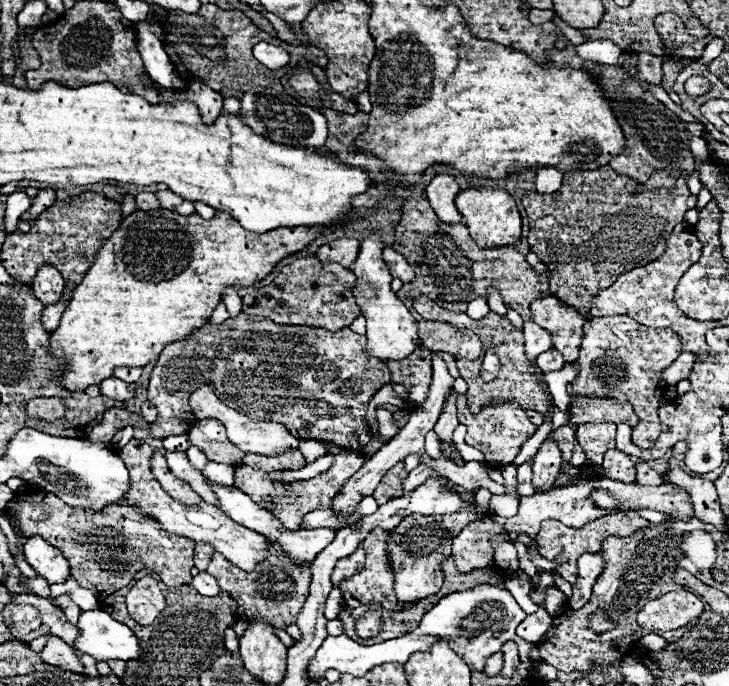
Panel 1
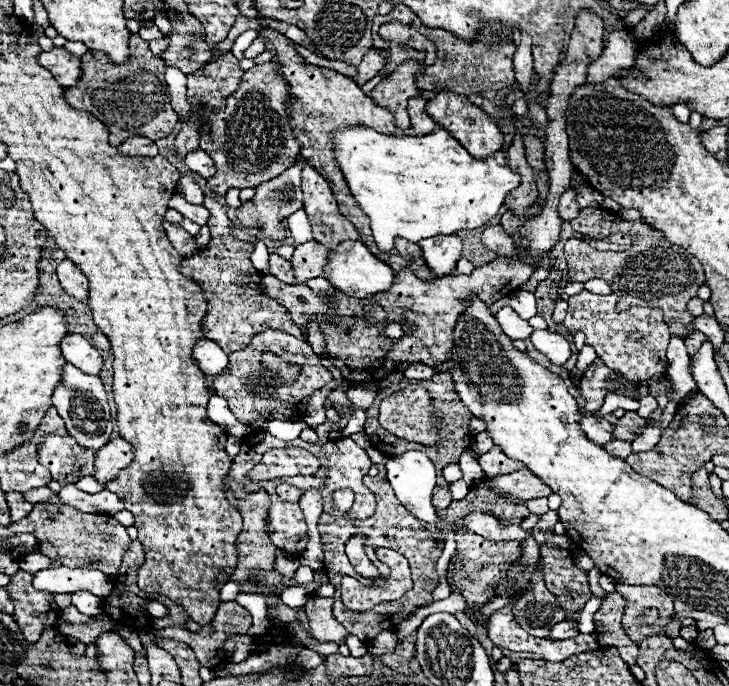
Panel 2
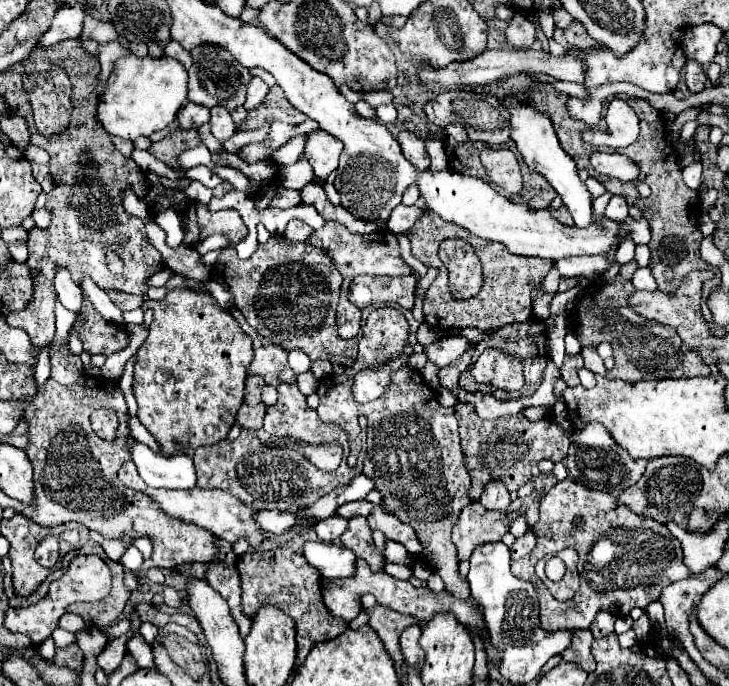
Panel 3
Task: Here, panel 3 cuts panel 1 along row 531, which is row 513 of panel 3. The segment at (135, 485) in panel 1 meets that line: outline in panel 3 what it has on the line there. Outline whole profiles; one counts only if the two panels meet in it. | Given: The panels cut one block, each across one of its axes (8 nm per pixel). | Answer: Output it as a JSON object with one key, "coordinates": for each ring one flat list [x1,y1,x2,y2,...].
{"coordinates":[[126,462,122,466,122,470,118,470,118,478,122,480,124,486,132,488,132,490,138,490,138,492,144,492,148,494,154,502,158,502,158,506,170,514,172,518,178,518,182,522,190,522,190,524,196,524,204,530,210,530,212,534,216,534,220,540,226,540,226,542,236,542,240,536,246,536,248,542,252,546,258,546,262,544,264,536,260,534,260,528,256,526,256,522,252,520,252,514,254,510,244,506,238,498,234,498,232,494,226,494,222,490,204,490,204,488,190,488,190,490,164,490,164,488,150,488,142,482,142,478,138,476,136,472,136,466,134,462]]}

